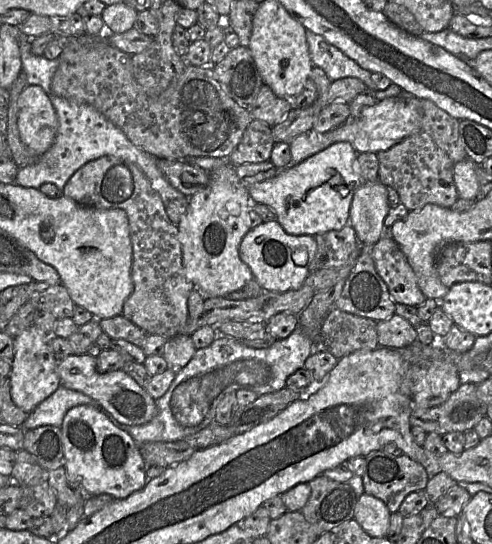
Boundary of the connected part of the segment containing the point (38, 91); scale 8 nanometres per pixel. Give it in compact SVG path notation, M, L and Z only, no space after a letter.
M27 85L18 99L18 131L21 141L36 156L53 145L58 126L56 111L39 85Z

